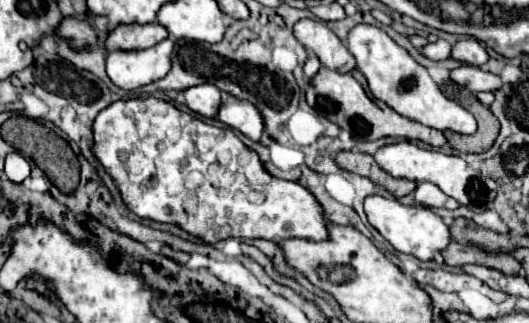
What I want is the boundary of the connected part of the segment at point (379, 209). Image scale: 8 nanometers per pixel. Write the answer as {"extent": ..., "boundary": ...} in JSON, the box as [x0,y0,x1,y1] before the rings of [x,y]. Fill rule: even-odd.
{"extent":[365,195,451,261],"boundary":[[[379,195],[365,199],[365,213],[369,223],[401,253],[409,253],[421,261],[431,261],[435,253],[441,253],[451,243],[451,231],[445,221],[423,205],[401,205],[397,199],[385,199]]]}

